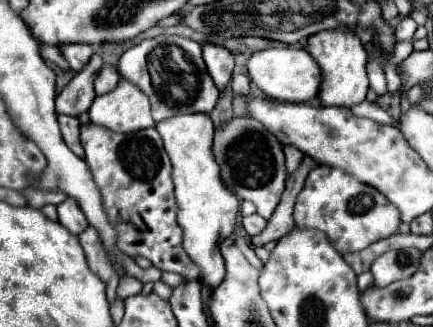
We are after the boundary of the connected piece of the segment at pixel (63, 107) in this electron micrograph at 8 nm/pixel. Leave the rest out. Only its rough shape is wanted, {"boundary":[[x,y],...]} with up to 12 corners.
{"boundary":[[94,54],[56,96],[58,114],[78,116],[96,98],[102,58]]}

